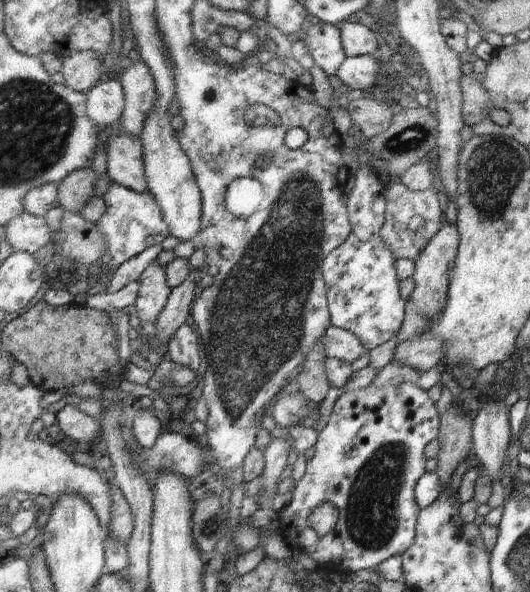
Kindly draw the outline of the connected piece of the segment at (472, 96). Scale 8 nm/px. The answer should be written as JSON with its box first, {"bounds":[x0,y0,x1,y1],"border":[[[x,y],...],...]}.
{"bounds":[459,73,509,127],"border":[[[461,73],[459,79],[461,89],[461,118],[464,125],[472,127],[488,118],[497,126],[509,124],[509,115],[501,109],[495,108],[487,91],[474,79],[473,75]]]}

